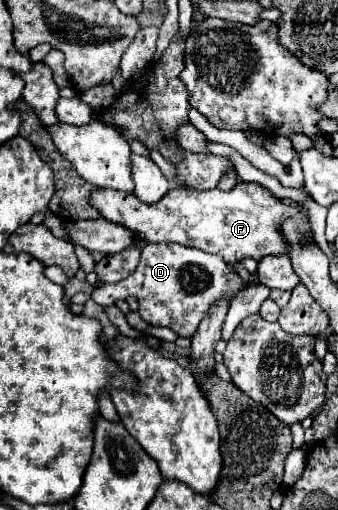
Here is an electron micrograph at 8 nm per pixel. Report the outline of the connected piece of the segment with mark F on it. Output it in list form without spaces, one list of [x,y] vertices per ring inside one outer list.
[[[245,181],[237,183],[237,187],[227,193],[221,189],[169,189],[167,195],[153,205],[141,203],[133,193],[95,189],[91,191],[91,205],[103,219],[123,225],[143,243],[179,243],[185,247],[195,247],[205,253],[221,255],[227,265],[235,265],[245,257],[261,261],[267,255],[287,253],[289,245],[279,233],[279,225],[297,213],[297,207],[279,203],[279,199],[265,187]]]

